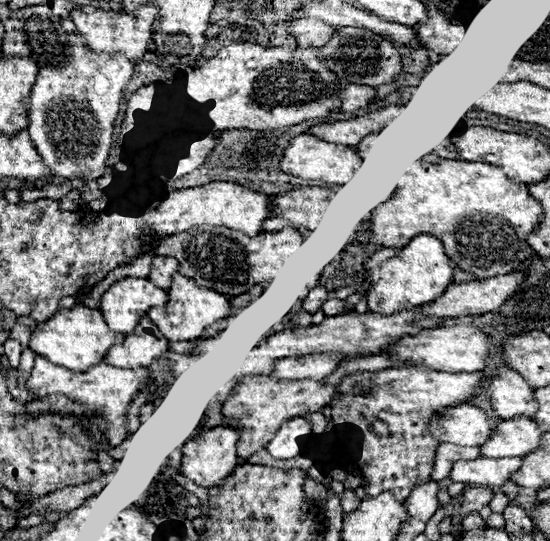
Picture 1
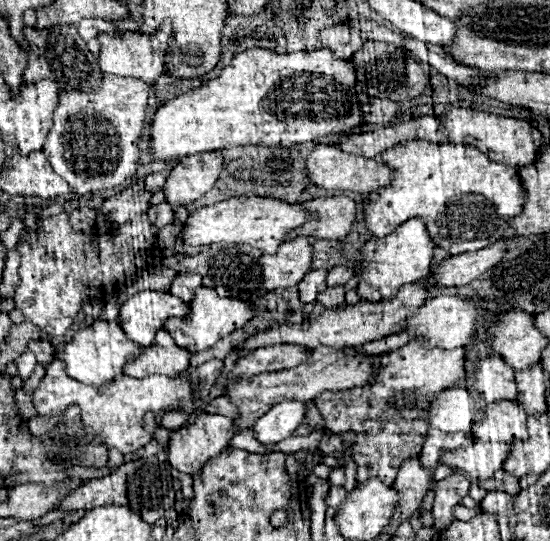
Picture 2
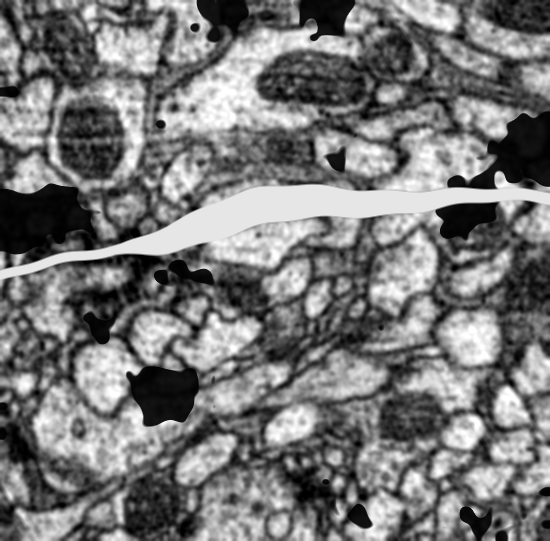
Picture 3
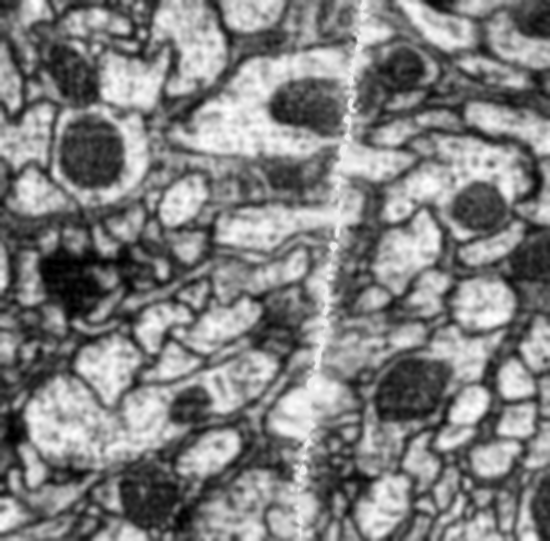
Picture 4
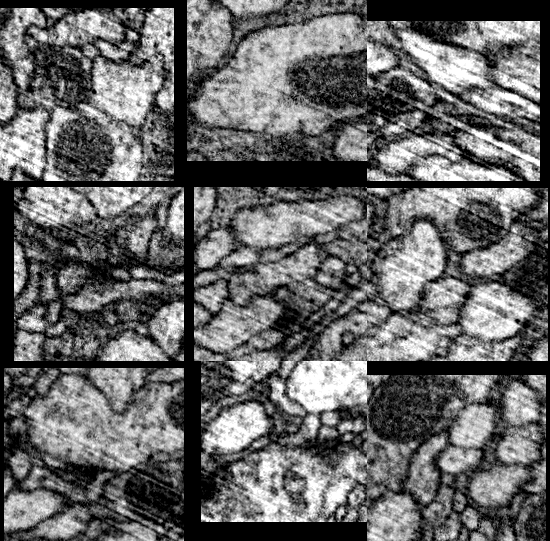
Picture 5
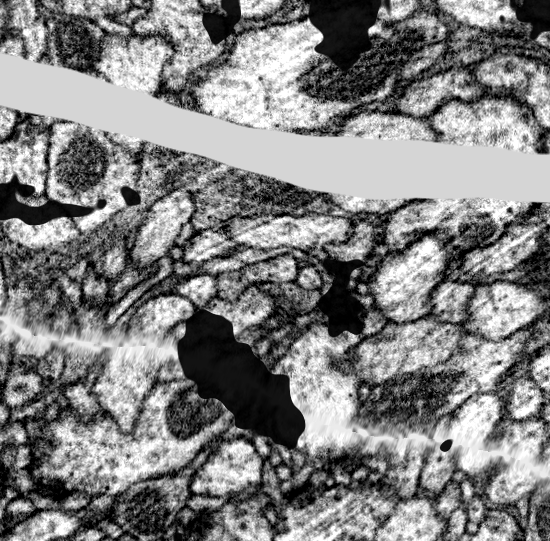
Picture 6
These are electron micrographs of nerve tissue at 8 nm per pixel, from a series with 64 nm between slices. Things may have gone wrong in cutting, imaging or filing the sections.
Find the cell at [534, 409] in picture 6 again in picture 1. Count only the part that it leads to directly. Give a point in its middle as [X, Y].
[513, 398]

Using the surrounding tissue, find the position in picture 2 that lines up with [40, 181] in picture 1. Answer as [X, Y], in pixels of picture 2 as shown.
[55, 193]

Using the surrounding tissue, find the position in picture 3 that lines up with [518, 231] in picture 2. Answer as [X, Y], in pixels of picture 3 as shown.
[519, 241]

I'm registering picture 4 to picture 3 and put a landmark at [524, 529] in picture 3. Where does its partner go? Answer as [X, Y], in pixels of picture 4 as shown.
[522, 502]

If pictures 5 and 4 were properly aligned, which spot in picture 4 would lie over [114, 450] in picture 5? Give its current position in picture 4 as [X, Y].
[109, 450]

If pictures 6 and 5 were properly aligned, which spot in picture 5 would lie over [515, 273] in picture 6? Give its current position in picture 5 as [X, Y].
[521, 271]

